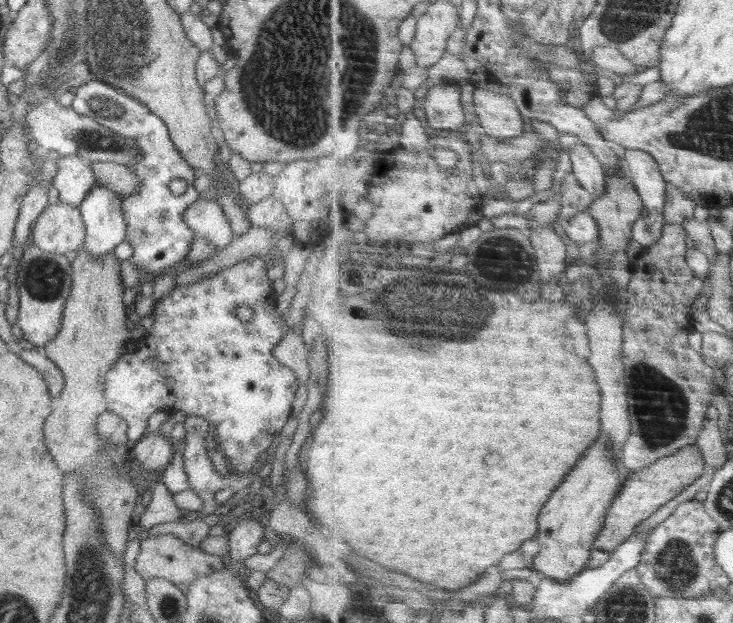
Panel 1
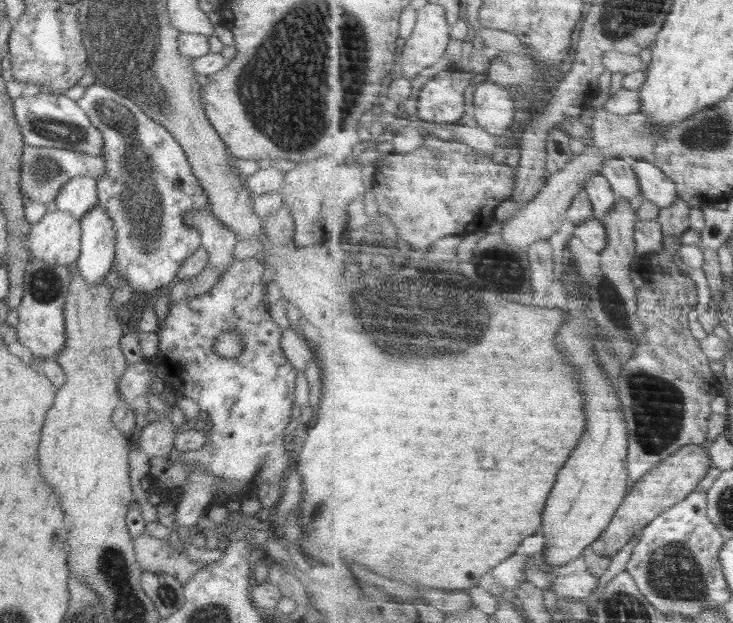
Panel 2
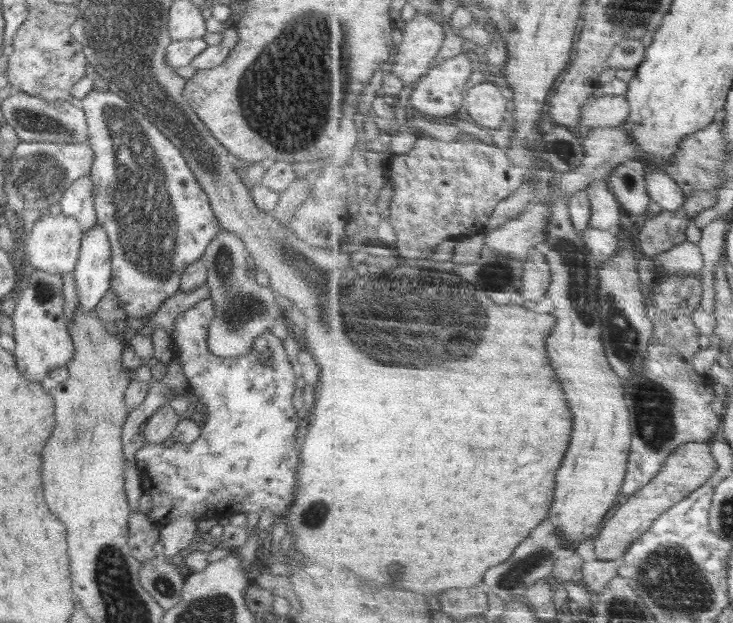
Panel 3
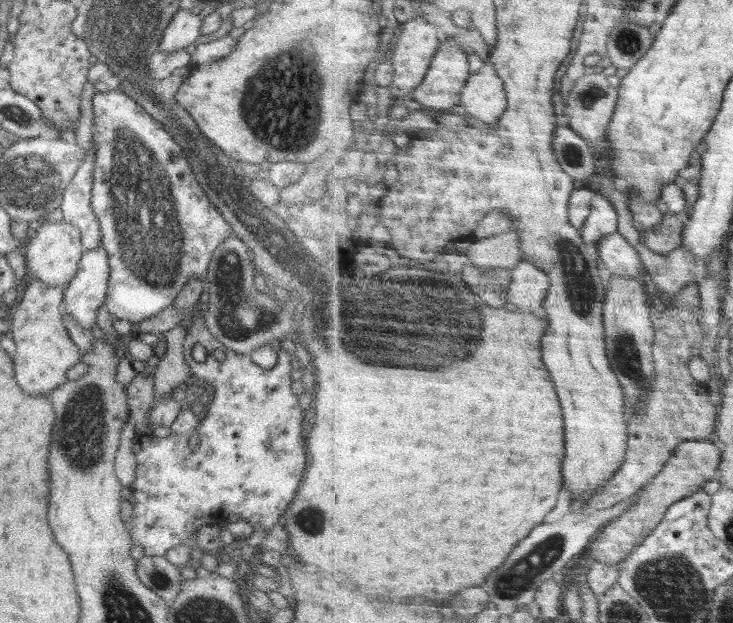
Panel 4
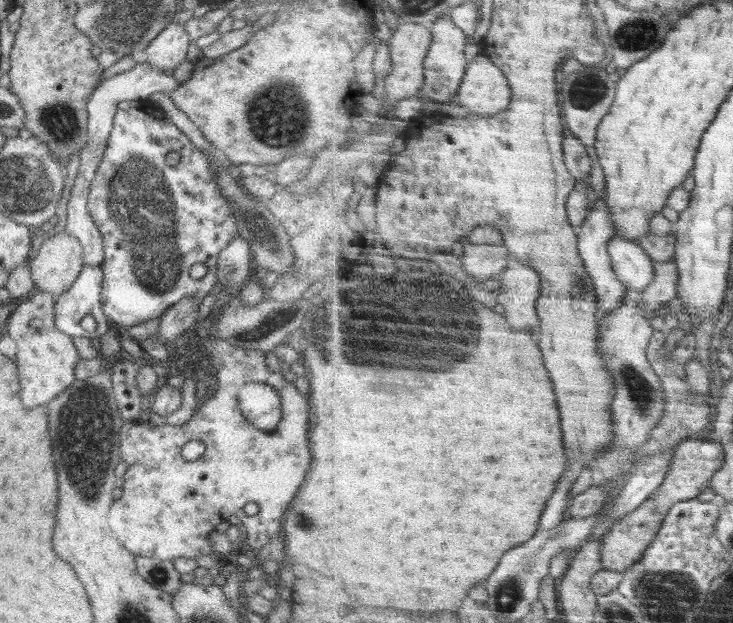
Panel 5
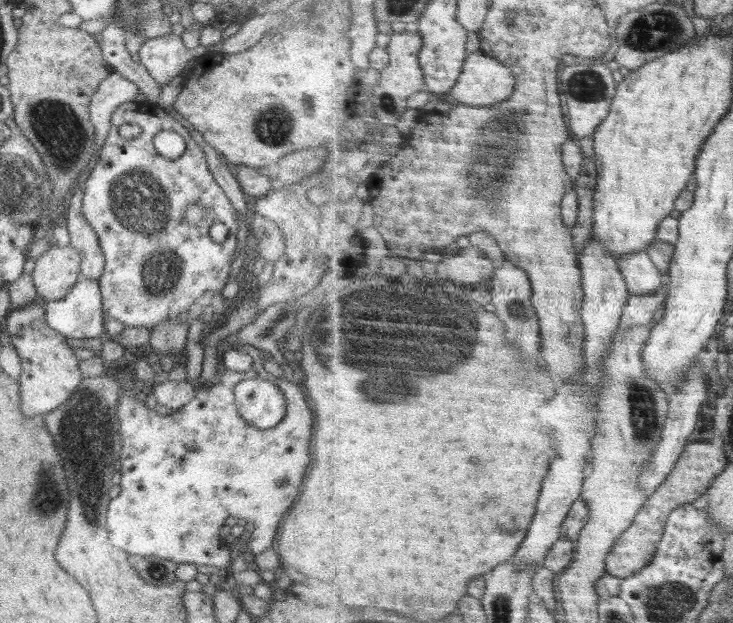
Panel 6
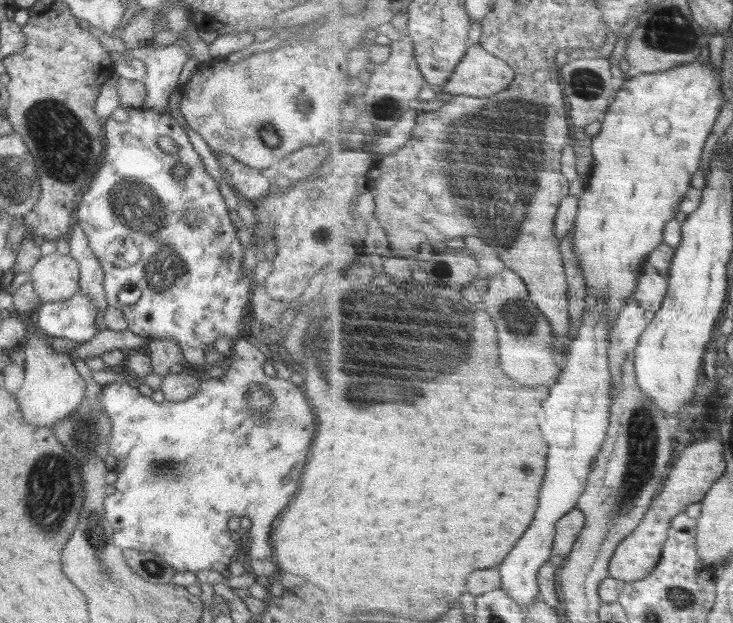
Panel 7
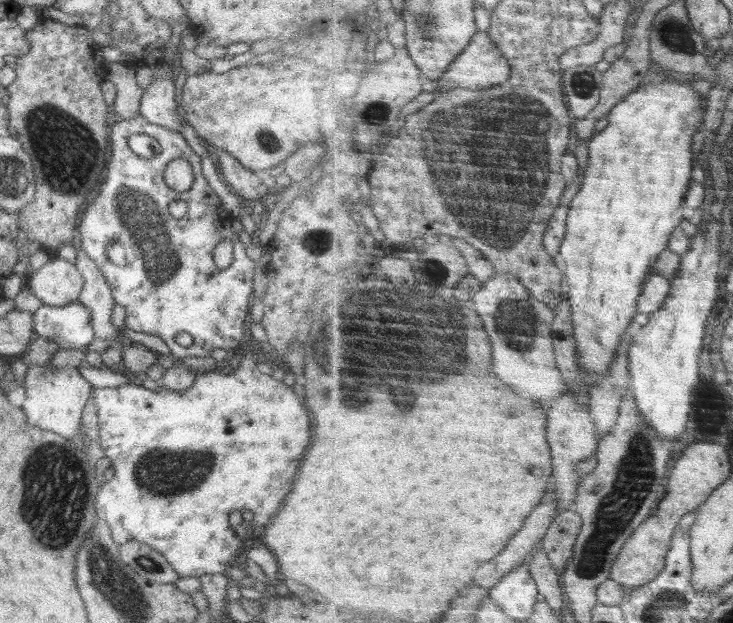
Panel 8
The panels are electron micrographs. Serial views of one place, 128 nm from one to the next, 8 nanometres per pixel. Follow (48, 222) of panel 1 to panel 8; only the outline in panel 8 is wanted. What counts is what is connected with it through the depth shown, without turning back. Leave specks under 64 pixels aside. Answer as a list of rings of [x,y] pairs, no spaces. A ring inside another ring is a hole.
[[[55,254],[41,268],[28,274],[29,289],[44,305],[61,307],[78,301],[84,281],[74,264]]]

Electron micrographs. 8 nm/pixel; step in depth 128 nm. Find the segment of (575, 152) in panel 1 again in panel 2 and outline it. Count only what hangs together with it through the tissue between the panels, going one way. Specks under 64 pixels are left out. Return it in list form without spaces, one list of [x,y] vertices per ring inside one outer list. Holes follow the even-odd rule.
[[[602,172],[592,175],[588,179],[586,193],[591,197],[594,206],[594,218],[603,221],[608,218],[614,208],[618,206],[618,202],[622,202],[622,196],[618,196],[612,187],[608,177]]]

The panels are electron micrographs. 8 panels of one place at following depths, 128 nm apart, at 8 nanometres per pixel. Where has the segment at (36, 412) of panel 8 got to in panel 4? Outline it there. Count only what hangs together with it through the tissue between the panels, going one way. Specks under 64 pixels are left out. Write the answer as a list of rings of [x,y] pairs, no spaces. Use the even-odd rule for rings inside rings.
[[[33,278],[20,293],[13,308],[9,332],[16,350],[11,359],[16,380],[26,394],[44,396],[56,386],[64,385],[68,381],[66,371],[78,363],[82,355],[63,326],[63,298],[61,287],[51,287]]]

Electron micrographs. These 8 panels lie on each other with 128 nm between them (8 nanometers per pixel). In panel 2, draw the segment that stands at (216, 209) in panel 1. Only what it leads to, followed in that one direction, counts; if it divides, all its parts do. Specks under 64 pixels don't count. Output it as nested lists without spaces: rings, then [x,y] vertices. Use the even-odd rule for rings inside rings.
[[[188,210],[184,214],[184,224],[194,227],[201,236],[201,247],[208,252],[208,265],[219,272],[221,277],[235,261],[234,252],[236,252],[237,236],[230,228],[227,228],[218,222],[211,214],[210,210]]]

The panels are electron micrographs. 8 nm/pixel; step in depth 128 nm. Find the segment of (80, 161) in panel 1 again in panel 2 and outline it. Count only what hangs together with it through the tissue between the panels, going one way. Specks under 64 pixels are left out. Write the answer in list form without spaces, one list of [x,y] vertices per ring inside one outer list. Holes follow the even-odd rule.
[[[74,177],[55,199],[59,210],[70,212],[80,220],[98,204],[96,181],[90,177]]]

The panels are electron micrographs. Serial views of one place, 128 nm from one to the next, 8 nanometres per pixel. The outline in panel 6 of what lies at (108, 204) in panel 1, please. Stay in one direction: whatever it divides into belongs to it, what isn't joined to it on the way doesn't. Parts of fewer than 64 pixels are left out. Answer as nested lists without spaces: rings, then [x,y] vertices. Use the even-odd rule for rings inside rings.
[[[80,276],[72,285],[69,293],[60,300],[44,302],[46,324],[64,338],[81,338],[84,340],[105,337],[106,314],[101,303],[99,281]]]

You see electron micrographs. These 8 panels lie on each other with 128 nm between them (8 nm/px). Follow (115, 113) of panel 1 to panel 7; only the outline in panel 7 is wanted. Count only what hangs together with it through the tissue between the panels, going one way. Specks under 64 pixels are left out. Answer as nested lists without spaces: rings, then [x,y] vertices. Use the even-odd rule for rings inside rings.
[[[130,109],[129,118],[124,122],[117,122],[116,120],[108,117],[103,123],[102,135],[105,139],[105,152],[104,162],[100,166],[100,170],[96,172],[96,176],[91,179],[90,184],[86,190],[82,190],[82,198],[78,198],[76,218],[78,228],[82,228],[82,232],[86,233],[90,243],[90,250],[100,266],[102,266],[105,272],[105,277],[103,280],[103,287],[105,292],[105,297],[109,306],[121,310],[125,316],[126,323],[128,323],[127,330],[142,336],[145,339],[170,339],[178,343],[178,346],[183,352],[184,364],[192,365],[196,370],[205,370],[205,360],[204,354],[208,348],[214,346],[214,341],[218,338],[233,338],[238,336],[242,331],[242,318],[248,313],[244,310],[250,305],[251,291],[254,288],[255,274],[254,272],[250,274],[250,277],[244,277],[244,248],[241,246],[236,233],[238,230],[234,229],[232,225],[232,220],[229,216],[229,210],[226,206],[226,202],[222,194],[220,194],[220,188],[218,184],[214,181],[212,176],[206,171],[204,163],[198,152],[192,147],[186,134],[185,129],[180,127],[180,124],[172,115],[166,116],[166,114],[160,115],[154,112],[146,111],[144,109]],[[167,136],[170,137],[177,144],[177,151],[174,154],[166,154],[159,146],[157,146],[157,140],[160,137]],[[177,164],[185,164],[187,168],[187,173],[181,179],[175,179],[173,175],[173,168]],[[228,252],[230,254],[230,260],[224,260],[222,254]],[[124,286],[136,286],[138,290],[141,290],[140,299],[134,304],[123,304],[118,300],[118,292],[124,288]]]

